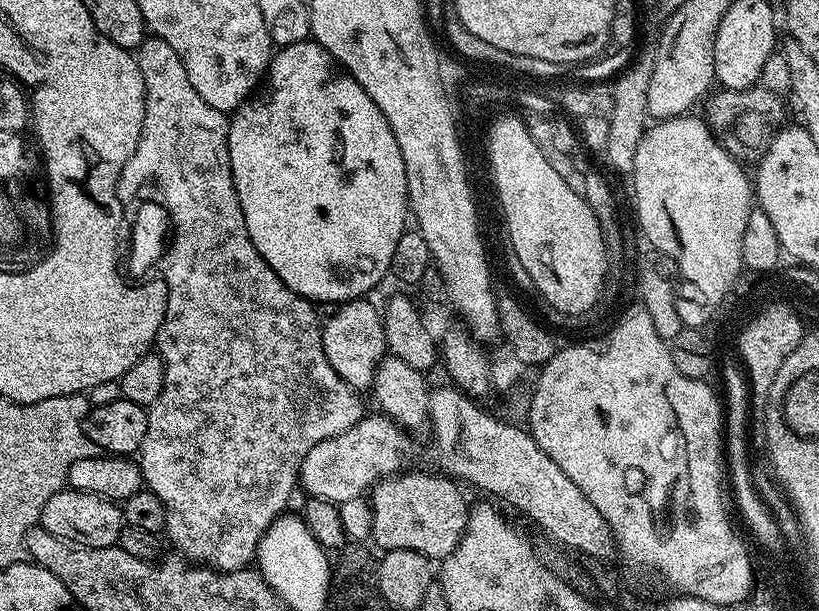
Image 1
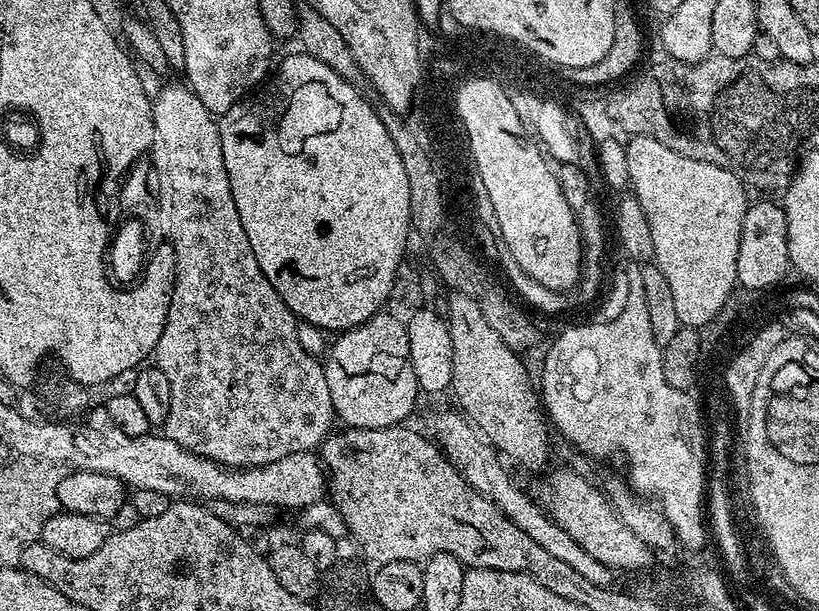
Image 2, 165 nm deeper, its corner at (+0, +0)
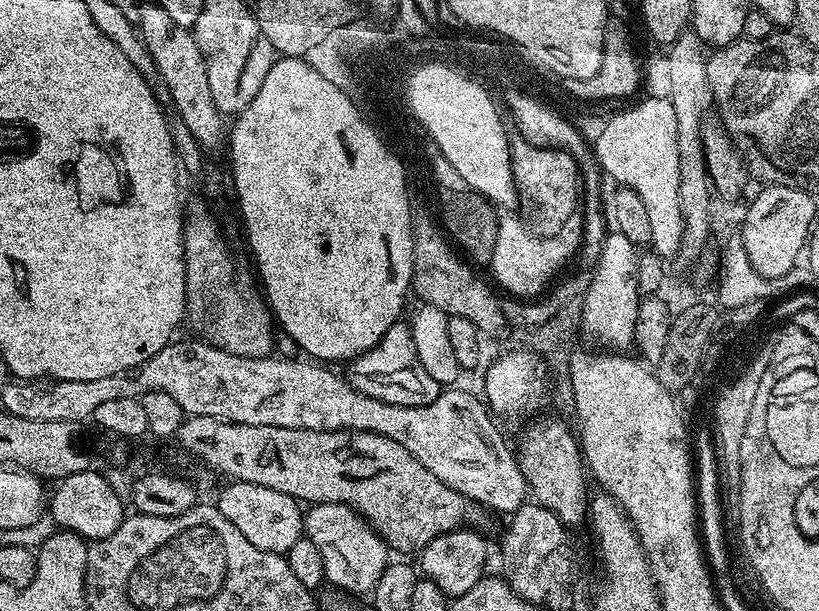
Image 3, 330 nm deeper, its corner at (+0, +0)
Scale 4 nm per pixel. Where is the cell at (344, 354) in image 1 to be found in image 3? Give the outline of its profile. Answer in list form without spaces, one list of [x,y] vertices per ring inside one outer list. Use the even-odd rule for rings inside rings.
[[[404,322],[390,326],[390,330],[386,330],[384,337],[370,351],[357,356],[347,368],[346,379],[351,388],[394,406],[426,406],[434,402],[442,391],[441,384],[434,382],[434,378],[426,374],[422,362],[418,362],[411,327]]]

